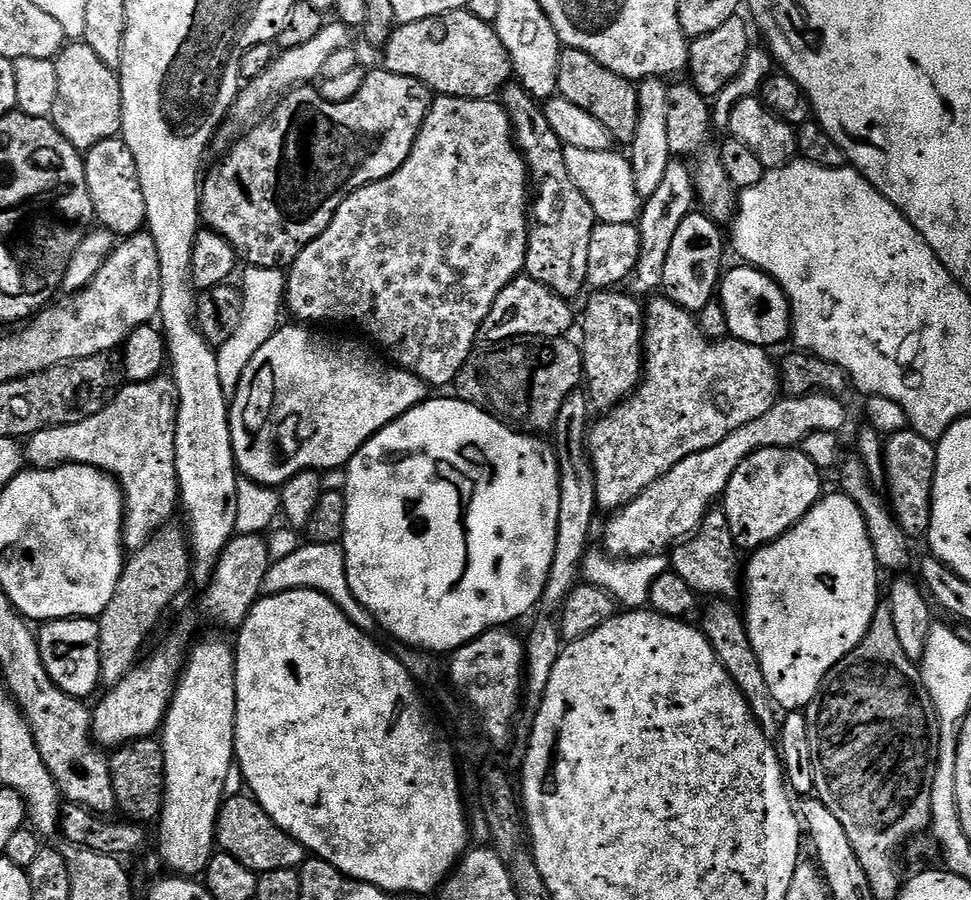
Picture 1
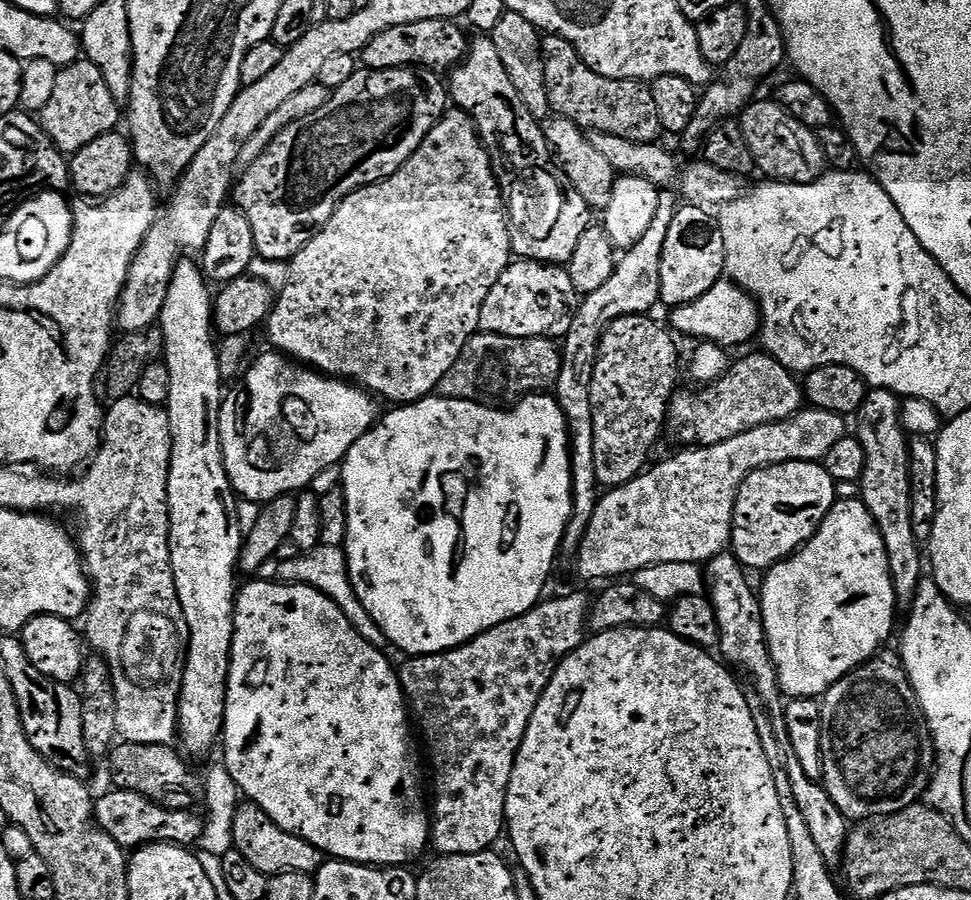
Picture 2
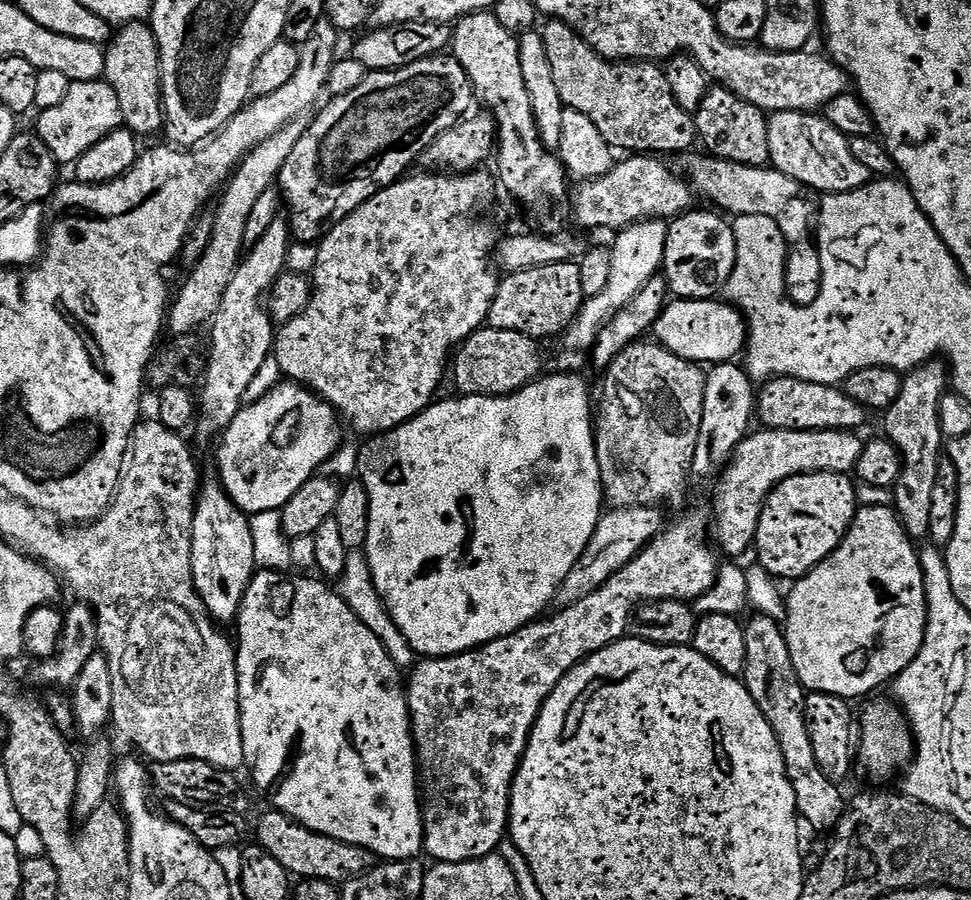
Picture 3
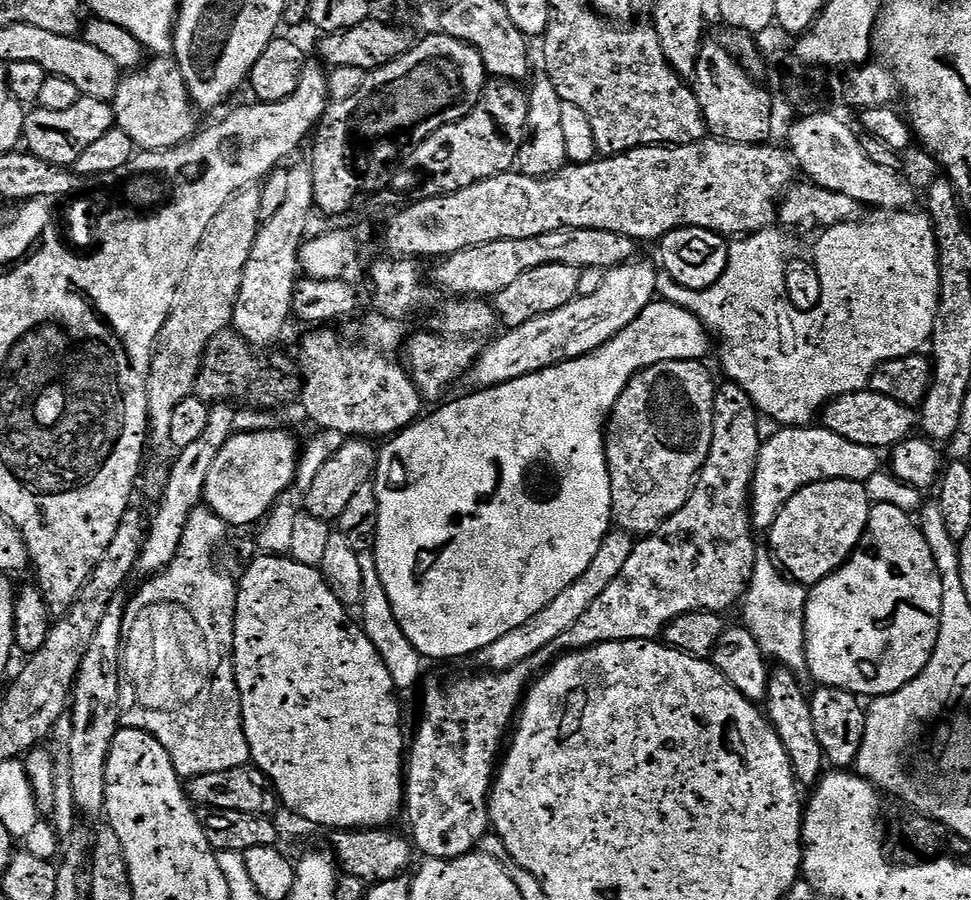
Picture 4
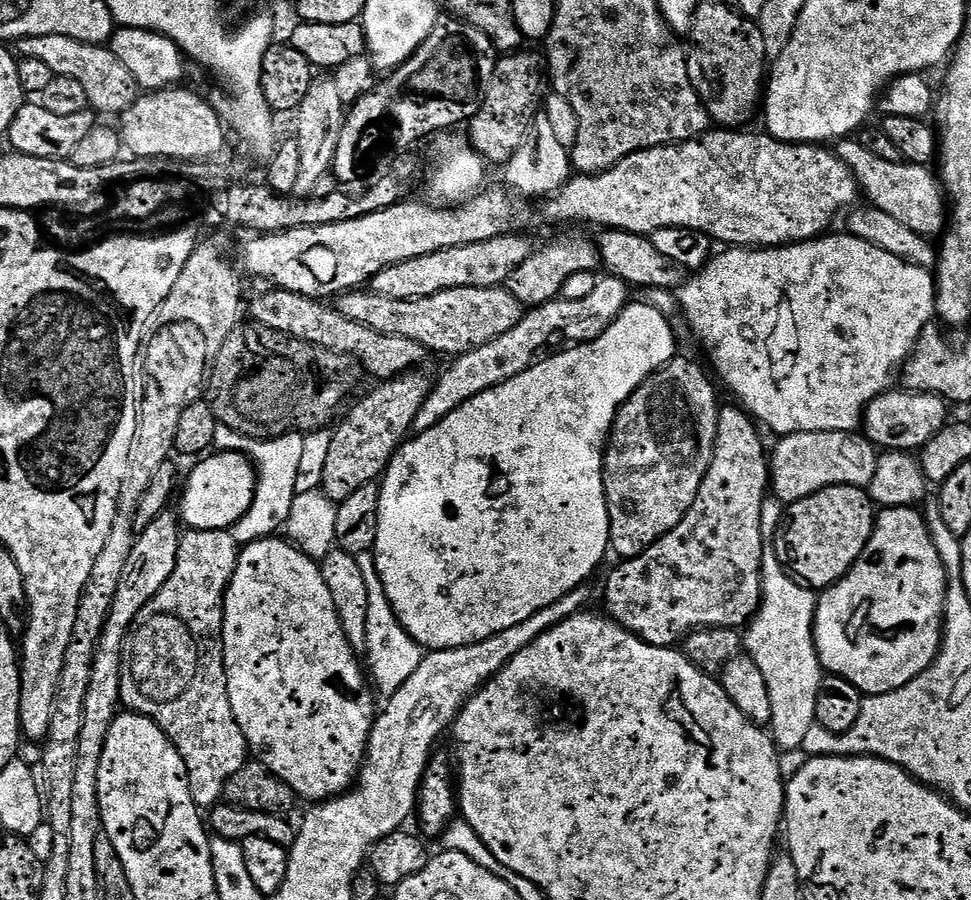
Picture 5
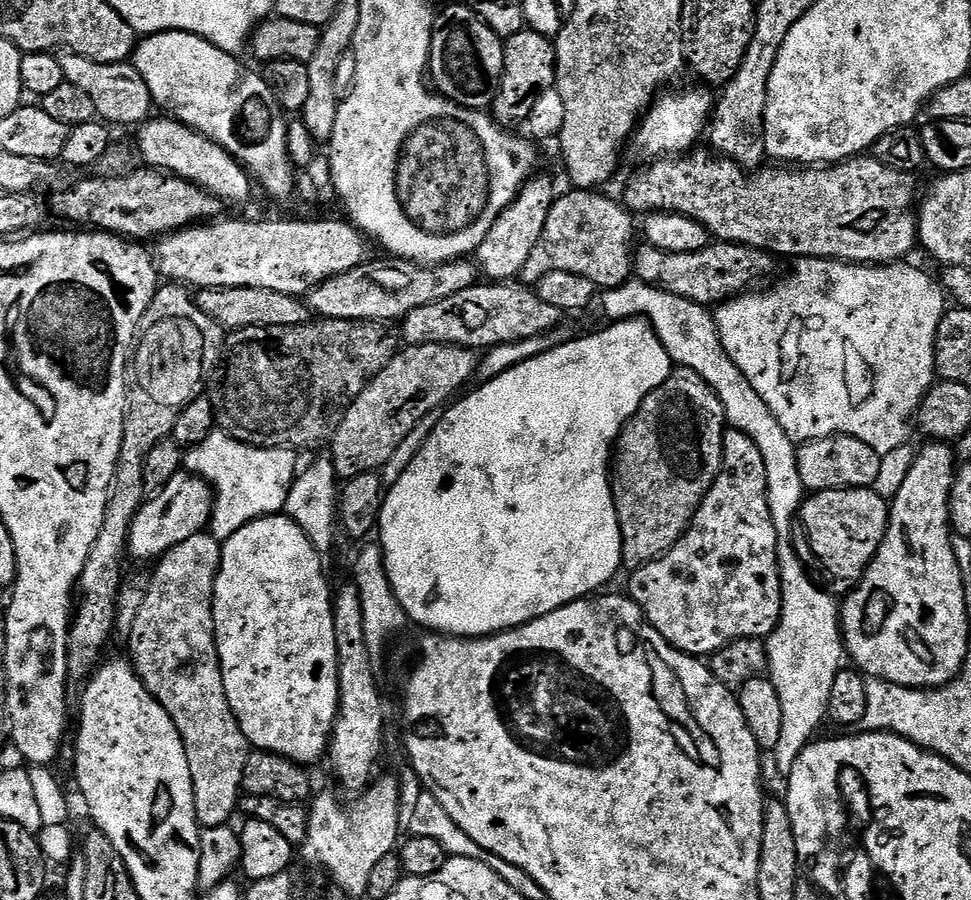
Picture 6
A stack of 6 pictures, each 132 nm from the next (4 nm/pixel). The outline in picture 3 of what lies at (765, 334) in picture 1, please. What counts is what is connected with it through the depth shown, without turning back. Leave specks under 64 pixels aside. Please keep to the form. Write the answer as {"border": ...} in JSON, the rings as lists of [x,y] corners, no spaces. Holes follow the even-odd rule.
{"border":[[[673,299],[660,314],[660,319],[654,325],[655,339],[664,347],[678,354],[683,360],[691,360],[701,366],[715,366],[737,359],[736,355],[743,353],[746,348],[746,321],[740,314],[739,308],[732,307],[719,299],[711,300],[682,300]]]}

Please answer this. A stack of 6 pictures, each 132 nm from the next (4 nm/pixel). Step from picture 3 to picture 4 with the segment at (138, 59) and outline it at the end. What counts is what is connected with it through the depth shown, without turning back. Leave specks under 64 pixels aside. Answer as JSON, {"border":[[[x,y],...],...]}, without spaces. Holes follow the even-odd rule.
{"border":[[[156,56],[150,60],[143,66],[129,71],[121,79],[114,101],[114,124],[132,139],[137,149],[161,152],[167,148],[177,148],[179,144],[185,144],[196,135],[197,113],[188,98],[188,87],[184,85],[175,59]]]}

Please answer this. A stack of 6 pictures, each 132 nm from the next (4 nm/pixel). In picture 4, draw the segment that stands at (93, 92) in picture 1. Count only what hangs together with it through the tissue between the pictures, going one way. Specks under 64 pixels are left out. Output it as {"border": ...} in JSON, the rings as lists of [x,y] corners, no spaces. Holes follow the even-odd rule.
{"border":[[[81,96],[70,110],[46,110],[39,106],[33,107],[24,118],[23,143],[31,155],[48,164],[61,166],[75,165],[78,154],[86,150],[93,142],[98,142],[102,134],[114,127],[114,108],[109,101]]]}

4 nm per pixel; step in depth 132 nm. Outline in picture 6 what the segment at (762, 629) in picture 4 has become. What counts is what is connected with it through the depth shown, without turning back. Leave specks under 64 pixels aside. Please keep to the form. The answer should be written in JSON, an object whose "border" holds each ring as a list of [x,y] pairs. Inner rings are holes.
{"border":[[[782,528],[776,533],[776,553],[783,586],[783,614],[779,626],[765,643],[768,674],[782,702],[782,736],[774,756],[783,779],[788,779],[793,773],[798,758],[813,741],[816,730],[827,717],[830,690],[833,689],[834,678],[842,670],[842,658],[846,656],[839,605],[808,578],[793,544],[794,536],[788,530]]]}

